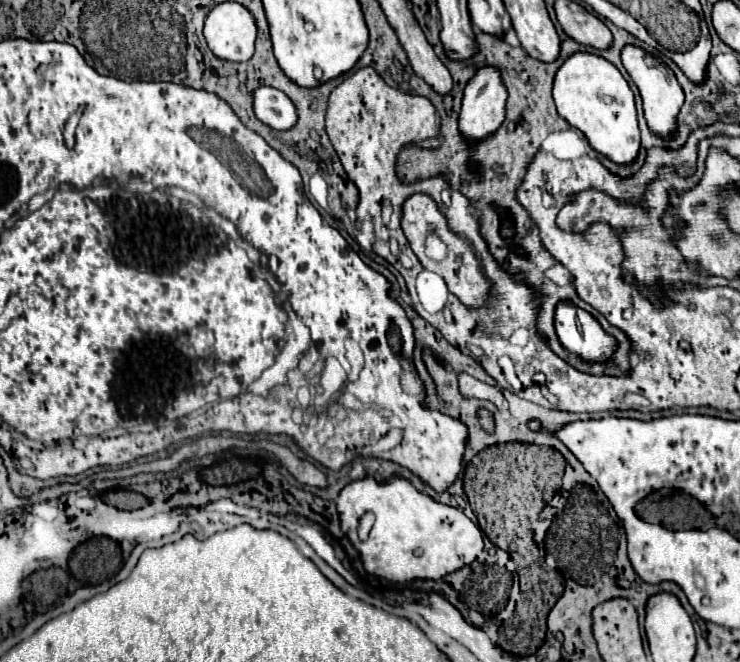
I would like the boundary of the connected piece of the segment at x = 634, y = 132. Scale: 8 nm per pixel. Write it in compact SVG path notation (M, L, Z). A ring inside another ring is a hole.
M576 51L556 71L552 93L558 113L586 135L592 149L620 165L634 161L640 149L634 93L622 73L610 61L588 51Z

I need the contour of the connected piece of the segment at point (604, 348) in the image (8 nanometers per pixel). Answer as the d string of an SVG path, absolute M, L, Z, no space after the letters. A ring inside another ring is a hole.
M568 303L558 305L554 327L566 351L586 361L606 361L616 347L616 339L606 335L590 313Z

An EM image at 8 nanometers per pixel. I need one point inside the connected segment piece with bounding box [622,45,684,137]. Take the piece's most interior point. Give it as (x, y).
(662, 96)

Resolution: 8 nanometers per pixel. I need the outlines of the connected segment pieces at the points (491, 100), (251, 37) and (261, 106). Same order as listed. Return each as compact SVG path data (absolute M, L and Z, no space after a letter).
M486 65L486 67L476 69L474 77L464 87L462 109L460 109L462 135L468 137L470 141L476 141L476 139L482 139L482 137L494 133L494 129L498 129L506 117L506 99L508 99L508 91L502 83L500 69L494 65Z
M236 1L216 5L204 25L204 37L212 53L230 61L248 61L254 55L256 33L252 13Z
M260 87L254 91L254 113L262 123L278 131L286 131L298 121L298 111L290 97L274 87Z

